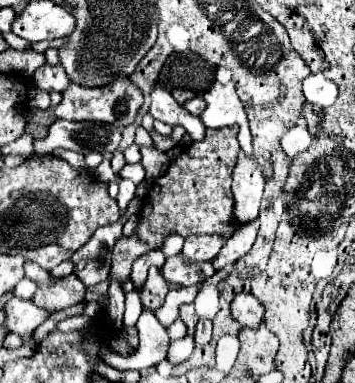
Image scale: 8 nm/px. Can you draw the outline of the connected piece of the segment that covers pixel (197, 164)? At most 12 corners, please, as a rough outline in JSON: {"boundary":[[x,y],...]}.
{"boundary":[[237,127],[206,129],[113,247],[123,283],[169,233],[229,235]]}

